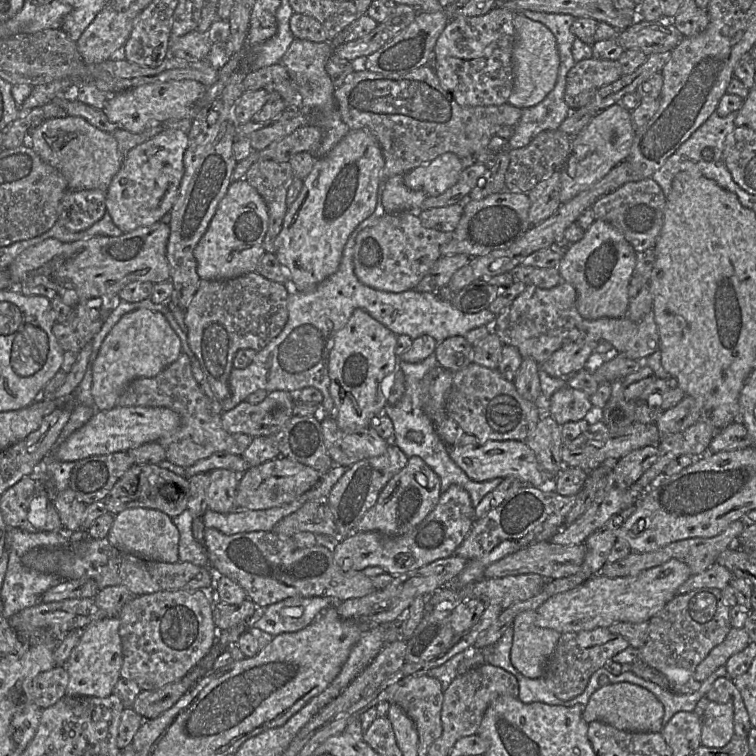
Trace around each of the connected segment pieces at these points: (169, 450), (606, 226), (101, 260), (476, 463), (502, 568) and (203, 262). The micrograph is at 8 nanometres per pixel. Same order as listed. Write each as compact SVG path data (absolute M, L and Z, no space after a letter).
M184 353L155 377L131 381L121 393L116 405L164 407L176 412L180 416L179 427L157 442L164 448L166 460L183 468L192 466L216 452L242 455L253 439L249 435L231 434L223 429L221 415L213 411L212 400L205 395L193 377L190 358Z
M596 219L581 240L569 244L557 269L563 281L576 290L576 308L587 320L626 317L628 287L636 264L636 252L610 223Z
M158 221L120 236L93 236L73 242L61 242L55 238L48 238L22 251L8 266L7 271L13 284L11 288L18 288L22 284L44 285L54 289L62 301L71 307L102 296L109 296L112 300L116 300L117 305L118 293L130 282L158 284L170 280L170 268L166 258L169 235L169 225Z
M491 440L477 447L451 445L448 446L448 453L451 459L474 481L483 482L494 478L504 479L506 477L514 477L520 480L523 485L547 487L553 488L554 490L556 475L542 470L534 452L526 442L516 440Z
M550 540L534 542L489 565L484 571L484 578L503 578L520 574L538 574L546 580L564 578L580 571L584 557L584 544L563 546Z
M244 179L232 182L193 251L197 274L203 280L228 280L255 272L264 255L263 241L268 229L267 206Z

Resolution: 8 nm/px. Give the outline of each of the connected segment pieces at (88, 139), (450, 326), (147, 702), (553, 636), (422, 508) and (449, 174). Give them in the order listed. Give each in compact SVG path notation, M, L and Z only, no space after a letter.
M66 115L45 120L30 131L28 144L44 162L63 175L68 190L72 191L107 191L124 158L111 133L104 132L77 116Z
M378 192L377 205L372 215L361 222L355 231L349 236L344 247L341 262L338 270L319 283L313 289L307 292L298 292L295 290L291 281L283 284L288 291L288 319L282 332L271 340L261 351L257 352L253 361L244 369L232 369L229 376L230 395L221 402L222 412L228 412L241 402L246 401L247 397L252 393L263 390L267 393L273 391L287 391L293 393L295 399L296 394L304 388L317 388L323 395L323 401L319 406L319 416L321 418L333 417L334 402L330 395L330 377L329 377L329 359L330 352L334 344L334 337L338 331L346 326L354 310L361 308L367 311L371 317L380 322L394 334L407 335L413 341L423 335L433 337L438 343L443 342L447 338L453 336L463 336L481 326L492 326L497 315L489 309L482 310L478 313L464 313L454 307L450 301L441 299L436 293L418 292L409 290L401 293L386 292L376 290L364 285L356 276L354 270L354 248L356 237L367 227L373 226L379 222L385 214L383 205L381 204L382 193Z
M214 644L209 653L180 680L156 690L142 690L133 708L144 720L155 719L170 709L202 677L212 671L213 664L222 653L222 646Z
M527 610L513 622L512 665L525 677L537 679L545 674L545 666L562 634L536 625L537 610Z
M419 456L408 459L407 465L382 489L377 502L364 514L356 532L376 531L388 537L405 534L420 524L435 508L440 497L439 476Z
M448 152L406 173L404 183L412 190L424 192L427 197L435 197L452 187L464 168L461 158Z

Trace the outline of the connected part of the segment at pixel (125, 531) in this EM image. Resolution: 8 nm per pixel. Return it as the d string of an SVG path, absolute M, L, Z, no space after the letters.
M130 508L118 513L106 538L118 550L145 560L179 562L179 531L171 517L156 509Z

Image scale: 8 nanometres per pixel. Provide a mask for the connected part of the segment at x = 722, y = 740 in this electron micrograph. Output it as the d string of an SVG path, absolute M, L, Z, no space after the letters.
M710 701L701 718L701 744L707 748L722 748L734 734L734 710L731 703Z

